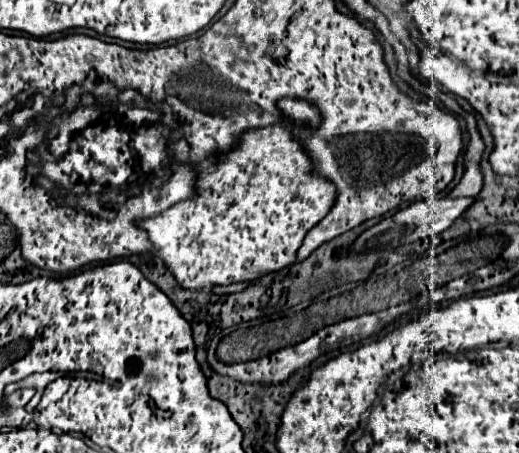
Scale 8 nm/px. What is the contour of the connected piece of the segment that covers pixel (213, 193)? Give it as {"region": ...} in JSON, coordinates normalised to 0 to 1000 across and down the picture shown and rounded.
{"region":[[[518,278],[518,283],[499,283],[499,287],[487,287],[487,291],[476,291],[476,300],[461,309],[457,327],[434,340],[434,349],[430,349],[426,362],[418,362],[418,366],[383,362],[380,366],[380,380],[383,380],[383,397],[380,397],[380,415],[376,415],[380,419],[380,433],[376,437],[356,442],[356,446],[345,446],[345,450],[322,459],[303,481],[287,481],[287,486],[272,486],[268,490],[268,499],[287,512],[291,534],[303,543],[303,565],[337,605],[341,623],[353,636],[364,636],[364,640],[395,640],[395,636],[403,636],[410,627],[445,627],[445,623],[487,618],[495,609],[507,609],[507,605],[518,605],[518,600],[534,600],[534,596],[557,587],[568,574],[568,556],[580,543],[580,530],[588,525],[588,512],[595,503],[603,503],[603,494],[611,494],[634,468],[634,459],[642,450],[642,437],[645,437],[642,406],[634,406],[634,397],[622,397],[618,389],[603,389],[599,384],[599,358],[595,358],[592,340],[580,331],[580,322],[565,305],[565,296],[557,287],[549,287],[545,278]]]}

